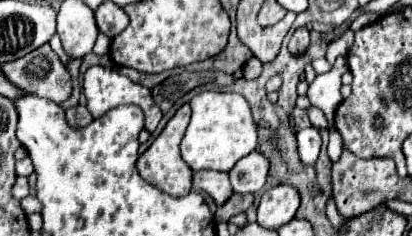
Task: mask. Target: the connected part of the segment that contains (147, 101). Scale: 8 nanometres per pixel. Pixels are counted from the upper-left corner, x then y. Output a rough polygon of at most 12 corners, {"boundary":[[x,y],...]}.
{"boundary":[[90,67],[86,107],[94,119],[118,105],[138,105],[150,133],[162,119],[150,95],[120,73]]}

